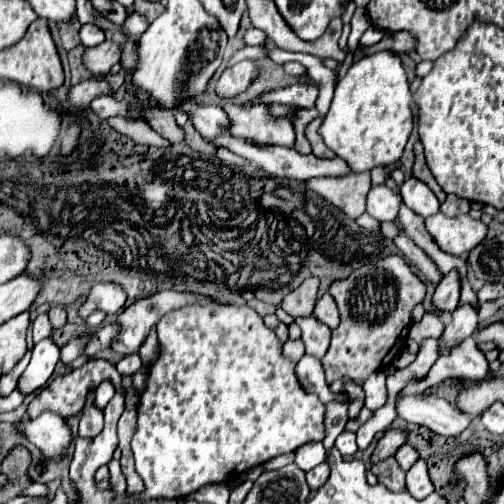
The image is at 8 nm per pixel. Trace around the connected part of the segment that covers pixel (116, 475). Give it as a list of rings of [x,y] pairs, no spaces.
[[[112,459],[108,463],[108,469],[110,469],[110,491],[116,491],[116,493],[124,493],[126,491],[126,479],[120,471],[120,463],[118,459]]]

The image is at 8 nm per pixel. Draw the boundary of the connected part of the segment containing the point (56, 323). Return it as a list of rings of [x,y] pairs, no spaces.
[[[52,305],[50,311],[48,311],[48,315],[50,315],[50,323],[52,323],[54,329],[58,329],[60,325],[66,323],[66,311],[64,311],[62,305]]]

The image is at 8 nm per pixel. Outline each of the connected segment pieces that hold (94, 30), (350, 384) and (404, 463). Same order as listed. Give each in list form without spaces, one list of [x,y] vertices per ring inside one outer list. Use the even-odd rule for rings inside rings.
[[[94,23],[82,25],[82,29],[80,29],[80,41],[86,47],[94,47],[94,45],[98,45],[98,43],[104,41],[104,31],[98,25],[94,25]]]
[[[344,377],[345,386],[348,392],[348,395],[352,397],[352,405],[348,410],[348,416],[350,419],[354,419],[358,415],[358,411],[362,409],[365,402],[365,394],[363,388],[355,384],[350,378]]]
[[[402,445],[398,451],[396,451],[396,461],[398,461],[398,465],[404,469],[404,471],[408,471],[412,465],[414,465],[414,461],[418,459],[418,453],[410,447],[410,445]]]

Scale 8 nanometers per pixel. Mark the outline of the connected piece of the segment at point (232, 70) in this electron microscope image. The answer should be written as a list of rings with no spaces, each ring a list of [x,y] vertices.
[[[240,61],[234,67],[228,67],[222,77],[216,83],[216,93],[220,97],[234,97],[242,93],[250,81],[254,79],[254,63],[252,61]]]

